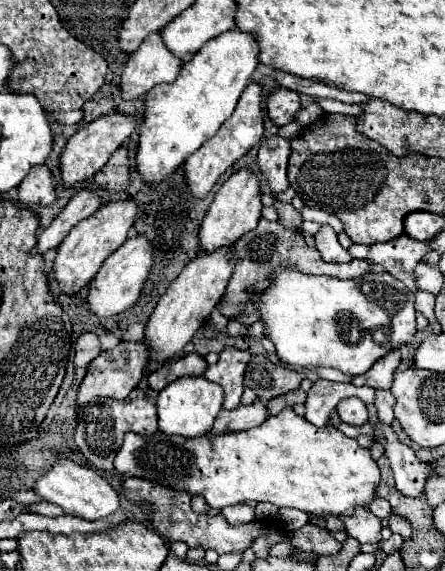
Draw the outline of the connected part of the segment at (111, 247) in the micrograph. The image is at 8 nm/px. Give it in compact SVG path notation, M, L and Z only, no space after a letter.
M116 200L104 204L92 216L82 220L58 246L58 254L52 268L58 288L66 294L80 292L96 276L102 262L124 244L124 240L128 238L128 230L136 220L136 214L138 214L138 206L134 200Z

